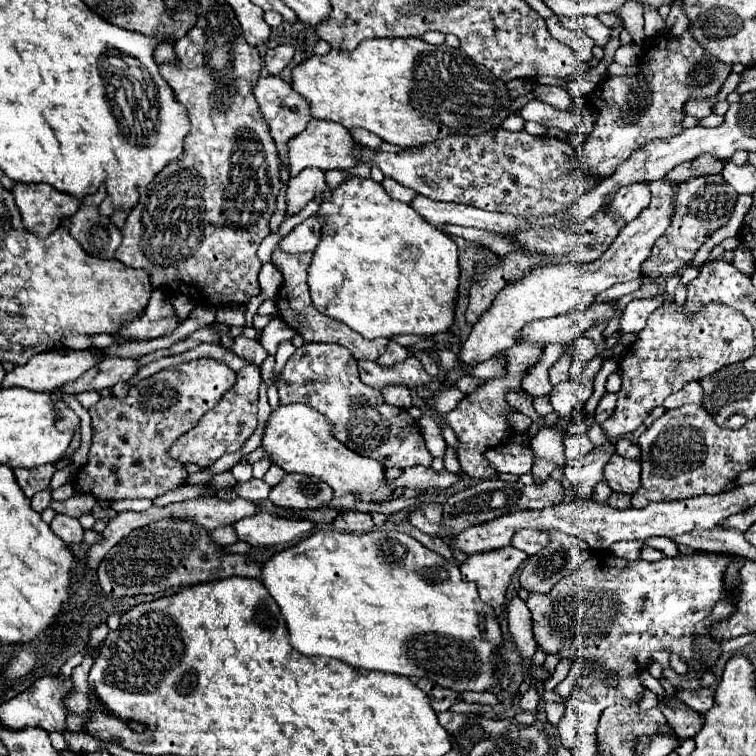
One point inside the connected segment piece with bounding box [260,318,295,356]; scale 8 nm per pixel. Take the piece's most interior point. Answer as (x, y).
(277, 331)

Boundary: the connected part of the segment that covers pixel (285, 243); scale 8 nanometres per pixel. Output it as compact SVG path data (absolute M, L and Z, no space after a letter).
M310 216L302 224L298 224L278 246L284 252L300 254L300 252L314 250L320 244L320 236L322 236L322 218Z

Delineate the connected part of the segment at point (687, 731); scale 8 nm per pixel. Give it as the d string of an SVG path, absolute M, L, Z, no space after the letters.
M662 700L662 712L668 718L668 724L680 738L694 738L698 728L702 728L702 714L686 708L672 708L666 700Z

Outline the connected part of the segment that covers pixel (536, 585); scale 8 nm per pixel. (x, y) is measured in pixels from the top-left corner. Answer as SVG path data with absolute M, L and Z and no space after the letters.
M550 532L550 546L540 552L540 558L526 560L518 578L520 586L528 592L546 594L556 582L580 568L588 558L590 548L580 538Z

